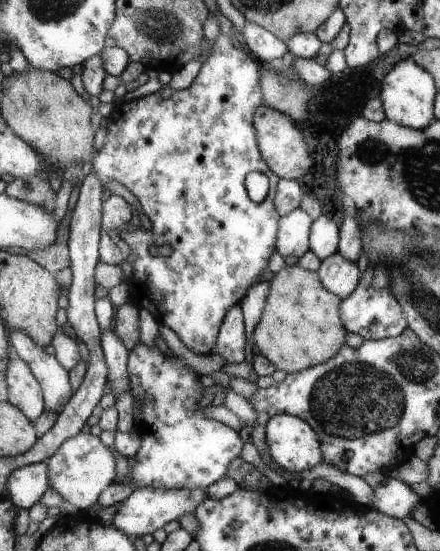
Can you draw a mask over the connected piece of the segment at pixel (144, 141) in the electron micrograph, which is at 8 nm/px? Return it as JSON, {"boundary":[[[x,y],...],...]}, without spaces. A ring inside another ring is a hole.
{"boundary":[[[220,33],[190,87],[175,90],[165,85],[152,94],[109,108],[106,139],[88,168],[103,185],[103,201],[111,197],[107,184],[117,181],[137,197],[151,221],[151,229],[138,229],[137,224],[131,231],[121,232],[131,247],[132,262],[126,268],[129,302],[147,309],[160,326],[169,327],[196,355],[214,353],[217,333],[227,313],[259,282],[275,253],[275,235],[282,217],[273,201],[280,177],[262,157],[255,133],[255,109],[262,103],[259,62],[245,57],[229,35]],[[251,171],[265,173],[270,181],[268,194],[260,203],[253,202],[245,188],[245,177]]]}

